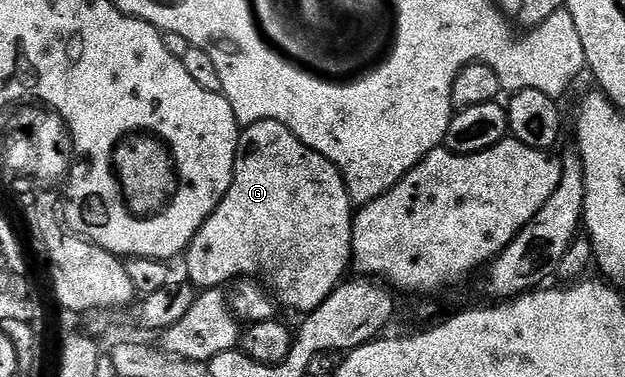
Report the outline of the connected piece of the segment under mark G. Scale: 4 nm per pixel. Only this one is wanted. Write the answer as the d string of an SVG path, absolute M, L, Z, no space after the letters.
M259 121L253 125L243 126L238 151L236 152L236 170L234 179L230 183L230 191L218 203L218 207L208 216L206 223L196 232L194 239L188 244L186 252L183 254L182 262L188 268L187 280L196 286L197 290L218 289L235 283L241 279L255 279L271 296L277 306L285 305L288 309L293 309L299 315L313 313L318 306L323 303L332 292L345 280L344 272L352 265L352 218L354 216L354 202L348 193L348 188L344 182L344 176L318 151L306 147L298 135L294 135L282 123L277 121Z

